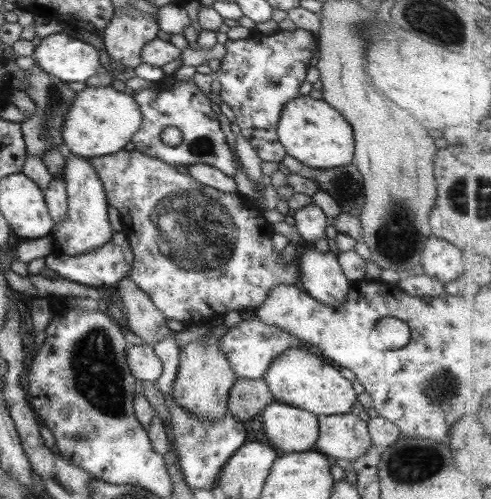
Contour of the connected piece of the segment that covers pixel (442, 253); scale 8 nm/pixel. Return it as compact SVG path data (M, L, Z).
M431 235L423 247L421 262L424 274L443 284L461 276L461 251L450 242Z

